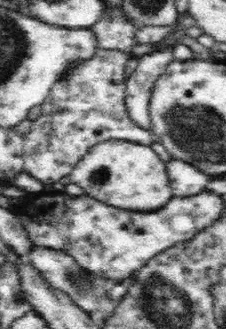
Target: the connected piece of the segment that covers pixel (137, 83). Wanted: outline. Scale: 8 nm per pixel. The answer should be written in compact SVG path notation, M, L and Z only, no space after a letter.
M171 36L167 37L164 43L168 48L153 49L138 59L137 69L126 78L126 106L130 116L143 127L150 127L149 104L151 89L155 80L165 73L167 65L173 61L170 47L175 44Z

